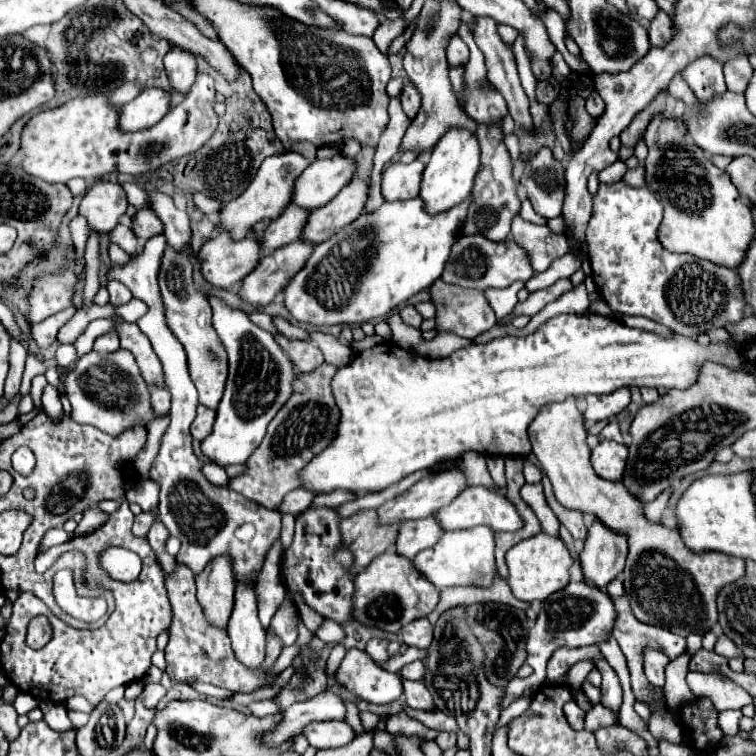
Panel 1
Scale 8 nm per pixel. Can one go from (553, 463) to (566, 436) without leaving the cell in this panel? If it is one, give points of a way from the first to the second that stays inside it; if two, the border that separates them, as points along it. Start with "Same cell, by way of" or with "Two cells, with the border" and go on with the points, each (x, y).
Same cell, by way of (556, 449)

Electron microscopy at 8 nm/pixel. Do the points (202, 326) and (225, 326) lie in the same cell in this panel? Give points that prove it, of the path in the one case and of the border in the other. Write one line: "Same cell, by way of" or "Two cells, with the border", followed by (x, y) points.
Two cells, with the border (208, 298), (213, 312), (213, 325), (217, 335), (219, 335), (220, 340), (223, 342), (224, 348), (227, 350), (229, 364), (224, 395), (218, 406)

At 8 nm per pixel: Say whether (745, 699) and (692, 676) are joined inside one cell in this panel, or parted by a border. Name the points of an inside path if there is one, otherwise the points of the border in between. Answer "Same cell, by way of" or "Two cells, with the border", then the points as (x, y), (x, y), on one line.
Same cell, by way of (719, 690)

